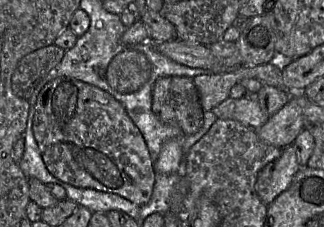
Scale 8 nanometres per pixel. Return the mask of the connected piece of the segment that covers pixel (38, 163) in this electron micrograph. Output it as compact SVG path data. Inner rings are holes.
M28 111L28 135L23 134L23 139L25 136L24 152L21 160L18 162L18 165L27 178L36 178L44 184L55 184L55 182L57 182L61 186L63 185L63 182L54 177L47 170L43 162L40 150L32 131L33 118L34 113L29 113Z

